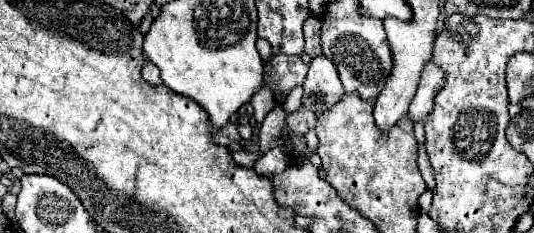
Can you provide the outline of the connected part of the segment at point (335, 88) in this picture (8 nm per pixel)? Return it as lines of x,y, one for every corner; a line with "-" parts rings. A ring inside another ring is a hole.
324,56
314,58
304,80
302,104
314,114
326,114
344,94
346,92
342,88
338,72
334,70
334,64

